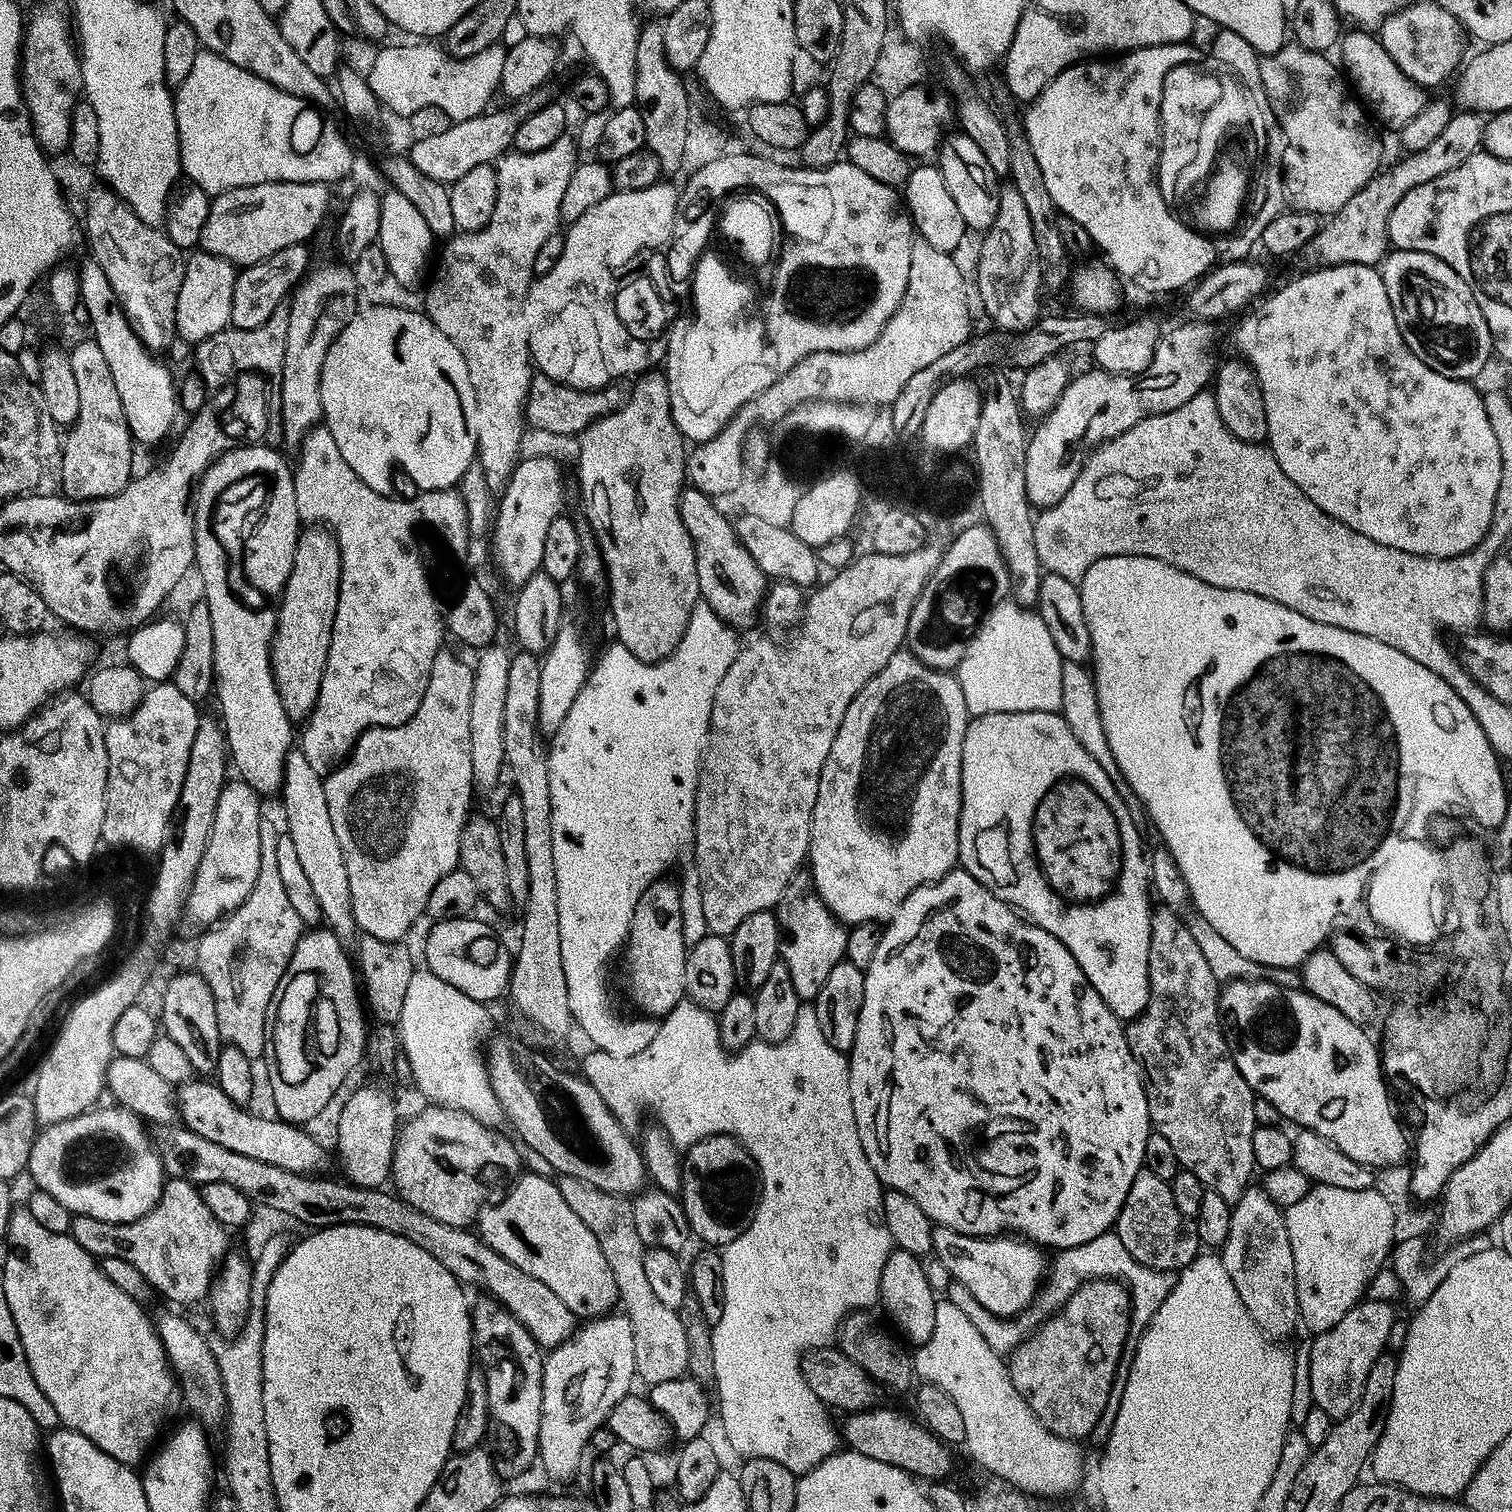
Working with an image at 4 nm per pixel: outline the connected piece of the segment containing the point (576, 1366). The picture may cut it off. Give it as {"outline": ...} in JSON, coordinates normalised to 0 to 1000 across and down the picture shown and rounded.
{"outline":[[[403,869],[401,870],[396,870],[388,874],[387,877],[382,878],[381,882],[375,886],[374,889],[370,889],[368,892],[364,892],[360,897],[360,908],[358,909],[358,940],[356,943],[356,968],[360,970],[360,974],[365,979],[376,979],[384,971],[384,965],[386,963],[386,960],[389,958],[389,954],[392,952],[392,949],[396,944],[399,945],[402,941],[402,936],[406,933],[406,930],[412,926],[413,923],[419,920],[418,913],[421,912],[421,901],[419,901],[419,882],[417,877],[417,872],[412,869]]]}

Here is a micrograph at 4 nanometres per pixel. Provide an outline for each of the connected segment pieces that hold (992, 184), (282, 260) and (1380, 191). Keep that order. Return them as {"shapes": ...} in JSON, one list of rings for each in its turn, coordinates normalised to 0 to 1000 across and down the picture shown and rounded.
{"shapes":[[[[637,89],[630,89],[625,89],[620,99],[620,110],[625,119],[626,125],[636,142],[639,151],[644,154],[646,153],[646,155],[650,155],[653,153],[653,150],[657,147],[657,143],[660,142],[663,122],[659,114],[655,112],[655,107],[652,107],[652,102],[647,99],[647,94],[644,94],[644,91]]],[[[203,161],[189,163],[184,168],[179,168],[170,175],[159,177],[156,181],[155,200],[152,200],[153,216],[158,218],[172,217],[191,198],[192,194],[201,185],[204,179]]],[[[964,73],[959,81],[956,81],[956,84],[951,89],[951,91],[946,94],[946,97],[928,103],[928,105],[921,111],[916,110],[908,116],[905,122],[901,123],[901,126],[898,126],[898,128],[896,128],[896,131],[893,131],[893,134],[888,136],[888,139],[878,144],[871,150],[868,158],[862,162],[861,169],[868,174],[866,175],[876,177],[882,177],[884,175],[912,175],[919,164],[918,145],[922,136],[925,136],[925,134],[927,134],[927,131],[930,131],[930,128],[933,128],[935,123],[943,123],[943,120],[948,120],[948,118],[959,115],[959,112],[967,110],[970,104],[979,100],[982,81],[982,77],[978,74]]]]}

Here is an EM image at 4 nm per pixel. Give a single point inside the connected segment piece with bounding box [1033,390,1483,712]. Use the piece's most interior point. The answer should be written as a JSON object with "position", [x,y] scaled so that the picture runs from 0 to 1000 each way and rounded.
{"position":[780,321]}

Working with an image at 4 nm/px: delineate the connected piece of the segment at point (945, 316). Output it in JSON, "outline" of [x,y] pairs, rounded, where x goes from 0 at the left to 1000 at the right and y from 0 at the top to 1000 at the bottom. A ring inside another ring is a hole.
{"outline":[[[604,158],[599,194],[579,226],[566,233],[539,232],[529,237],[499,265],[487,271],[476,287],[458,296],[459,299],[454,304],[457,322],[472,329],[489,321],[493,315],[490,296],[494,286],[499,281],[504,280],[501,279],[515,281],[522,271],[542,263],[549,249],[552,249],[552,265],[565,269],[589,267],[603,249],[638,227],[643,220],[640,192],[634,176],[630,171],[628,167],[618,165],[611,158]]]}

